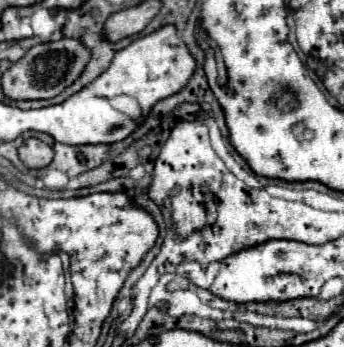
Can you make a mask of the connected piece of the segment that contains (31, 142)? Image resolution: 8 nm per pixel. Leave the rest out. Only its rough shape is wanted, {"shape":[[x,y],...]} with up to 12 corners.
{"shape":[[28,138],[18,156],[28,168],[44,168],[54,150],[38,138]]}

